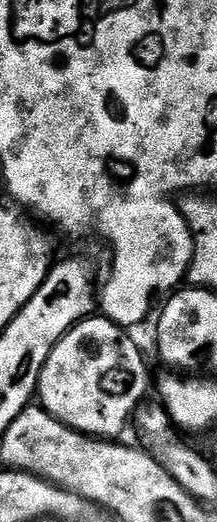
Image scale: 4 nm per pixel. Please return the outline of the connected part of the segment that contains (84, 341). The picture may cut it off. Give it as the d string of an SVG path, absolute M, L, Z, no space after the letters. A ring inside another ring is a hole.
M95 314L81 320L77 326L71 328L60 338L60 342L52 350L44 370L40 374L40 382L36 393L40 407L52 418L64 422L69 428L75 428L85 436L99 438L118 438L131 423L138 405L147 399L146 391L151 391L152 376L146 369L146 360L138 349L136 341L130 337L131 333L121 324L114 324L101 314Z

